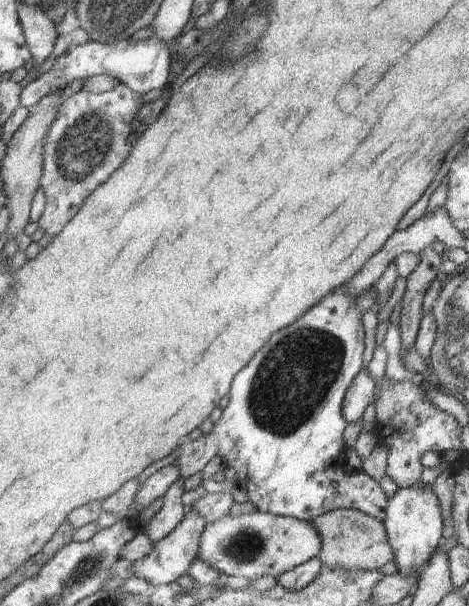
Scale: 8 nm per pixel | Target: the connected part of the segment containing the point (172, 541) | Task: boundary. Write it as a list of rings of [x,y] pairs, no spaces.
[[[188,508],[182,523],[166,539],[155,543],[155,550],[147,558],[133,563],[131,569],[134,575],[156,586],[160,583],[172,583],[179,577],[188,574],[190,566],[197,559],[200,540],[207,523],[207,519],[202,514]]]

